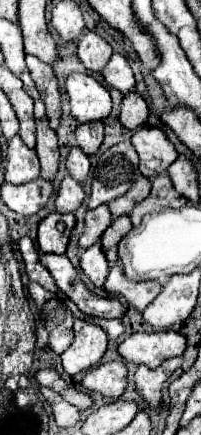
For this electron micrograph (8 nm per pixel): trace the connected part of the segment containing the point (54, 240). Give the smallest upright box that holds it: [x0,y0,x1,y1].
[38,213,74,255]

